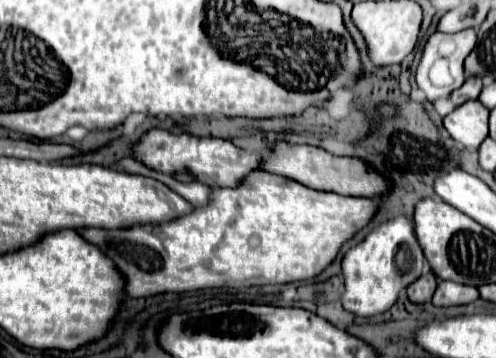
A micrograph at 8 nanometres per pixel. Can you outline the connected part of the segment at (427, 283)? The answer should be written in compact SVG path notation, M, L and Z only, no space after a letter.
M425 273L421 275L413 285L409 285L407 295L413 303L429 303L433 293L437 289L437 279L433 273Z

